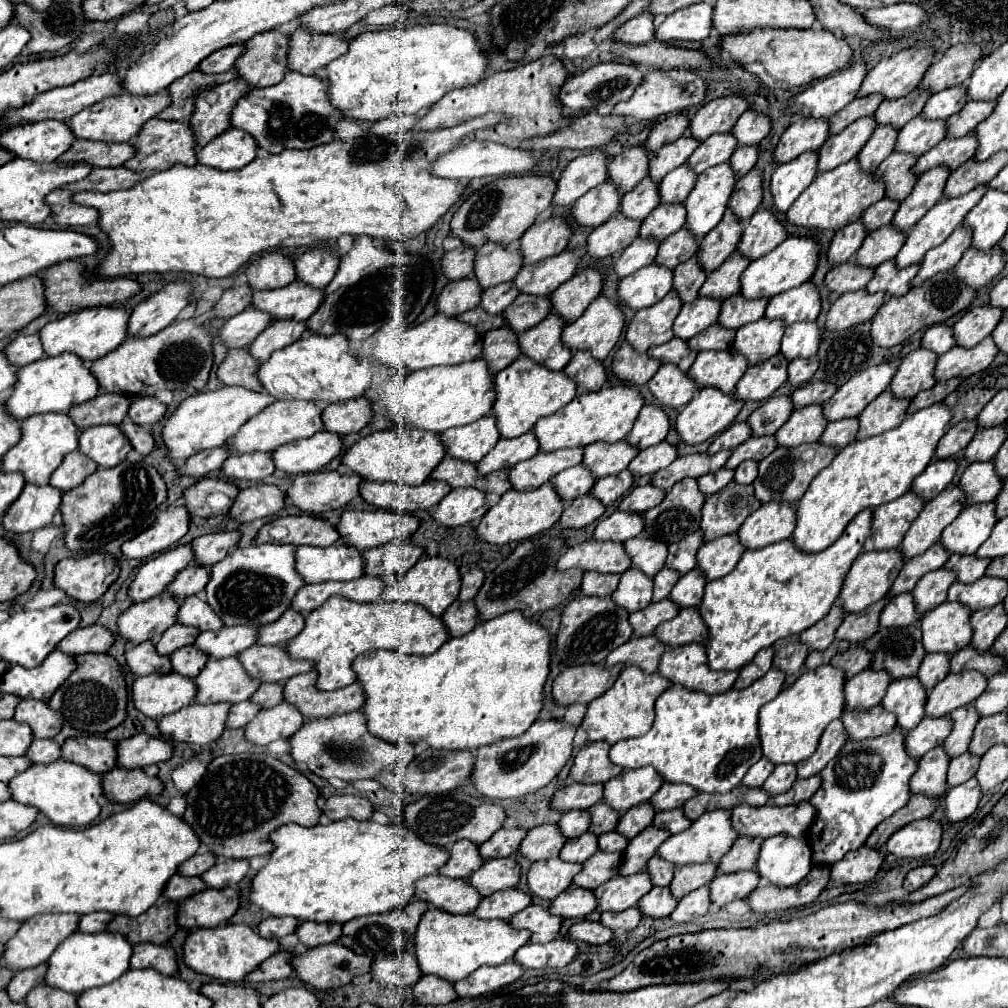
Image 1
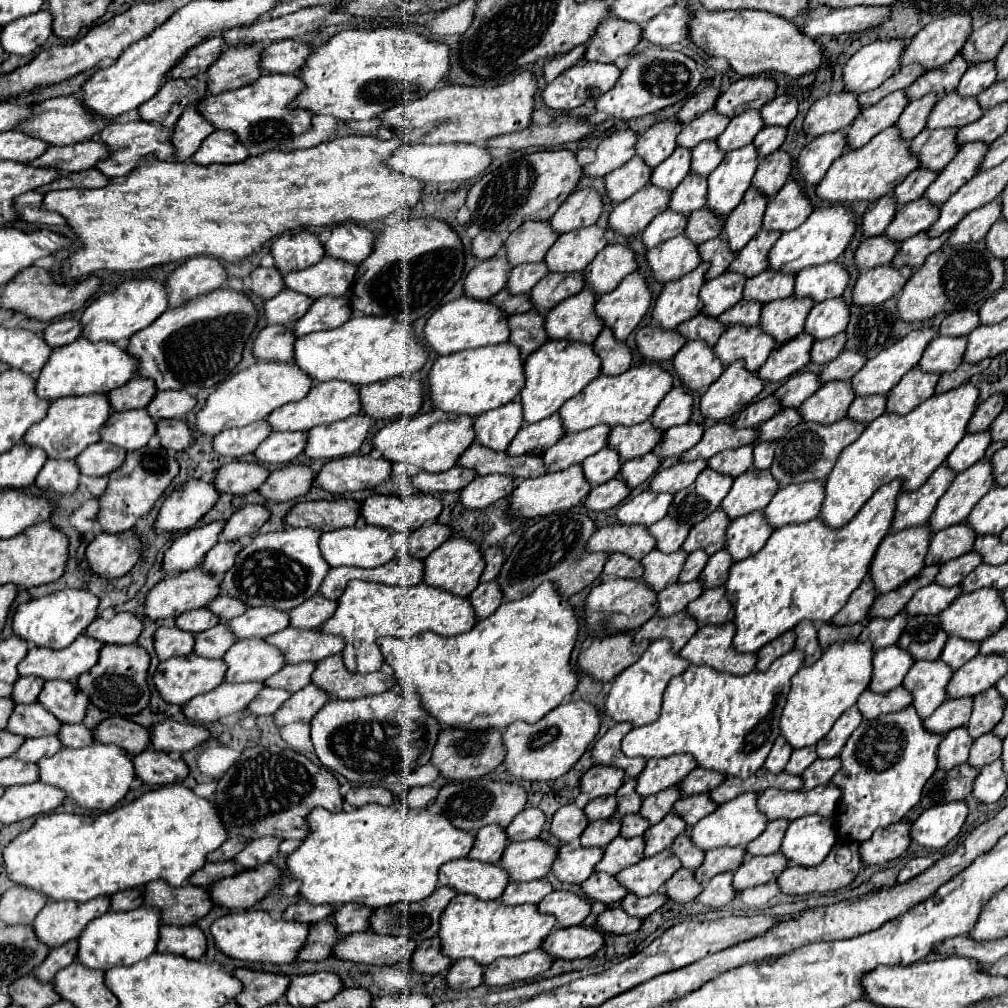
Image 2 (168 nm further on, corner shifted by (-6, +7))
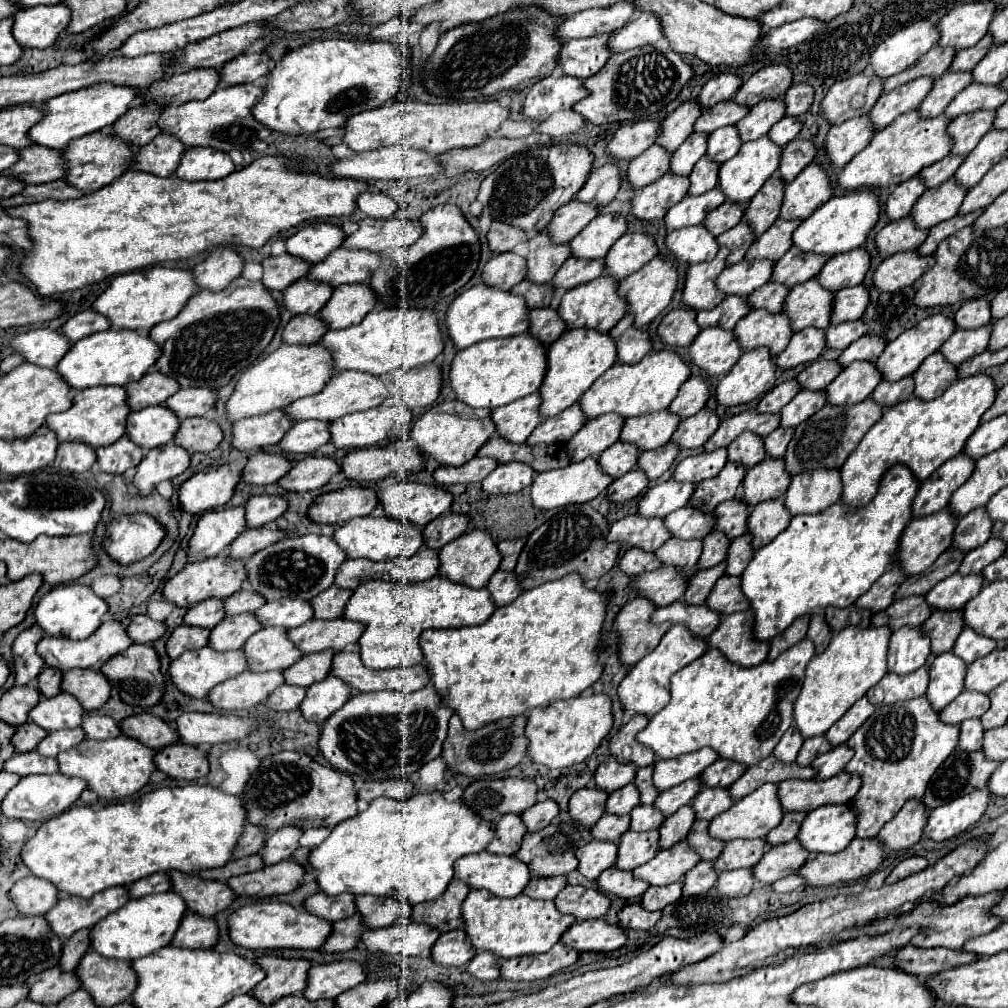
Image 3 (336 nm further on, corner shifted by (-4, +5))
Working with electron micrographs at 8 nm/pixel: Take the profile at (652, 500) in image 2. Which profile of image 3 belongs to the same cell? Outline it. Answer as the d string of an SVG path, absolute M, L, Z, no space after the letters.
M663 481L655 487L651 487L643 499L639 501L639 515L645 517L665 517L671 511L685 507L689 497L693 495L695 485L693 483L683 483L683 481Z

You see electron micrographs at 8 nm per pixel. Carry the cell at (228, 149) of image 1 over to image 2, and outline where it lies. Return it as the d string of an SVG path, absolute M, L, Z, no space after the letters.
M223 129L213 131L191 157L193 163L209 165L209 163L239 163L249 157L245 145L239 145L235 133L227 133Z

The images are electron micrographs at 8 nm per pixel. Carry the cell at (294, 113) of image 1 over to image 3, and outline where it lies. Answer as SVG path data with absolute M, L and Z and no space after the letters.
M233 85L233 87L217 87L203 101L189 101L179 107L169 107L161 113L157 125L161 133L169 133L177 137L185 147L213 147L219 151L233 149L249 149L255 141L267 139L271 131L257 123L251 115L251 107L261 99L263 89L257 85Z

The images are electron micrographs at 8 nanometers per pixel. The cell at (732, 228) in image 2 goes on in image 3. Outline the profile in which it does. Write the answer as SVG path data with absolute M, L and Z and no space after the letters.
M775 173L773 177L769 177L765 187L761 187L761 191L747 205L745 219L755 229L757 237L763 235L763 231L769 229L773 221L779 219L779 209L783 203L783 189L785 189L785 183Z

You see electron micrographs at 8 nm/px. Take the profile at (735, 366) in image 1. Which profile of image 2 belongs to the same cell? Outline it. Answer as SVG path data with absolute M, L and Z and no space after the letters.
M731 325L713 345L715 357L727 367L735 361L743 361L747 371L757 371L767 355L775 349L775 341L767 337L759 327L741 327Z

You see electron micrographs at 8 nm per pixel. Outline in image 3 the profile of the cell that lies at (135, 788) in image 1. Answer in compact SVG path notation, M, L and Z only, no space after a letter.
M177 743L161 749L155 755L155 765L173 779L193 781L209 773L209 759L199 747Z

